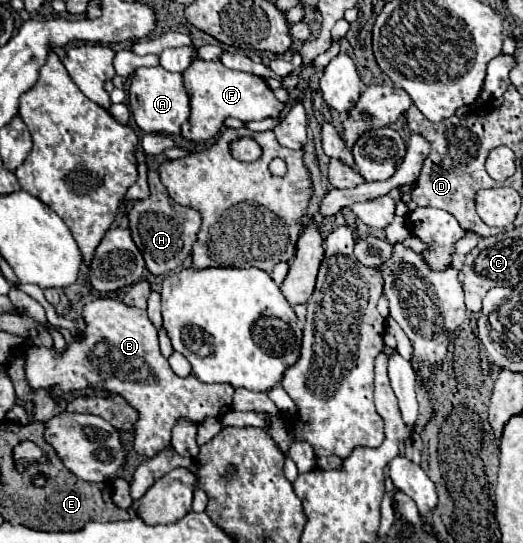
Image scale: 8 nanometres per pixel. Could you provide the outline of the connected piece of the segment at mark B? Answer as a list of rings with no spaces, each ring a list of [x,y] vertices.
[[[105,297],[105,299],[95,299],[95,301],[87,303],[83,309],[83,317],[87,323],[85,331],[83,331],[83,339],[71,343],[61,355],[55,355],[53,349],[43,349],[43,347],[41,349],[39,347],[25,349],[25,377],[33,389],[57,387],[59,391],[67,393],[67,391],[87,389],[87,387],[99,387],[99,389],[123,395],[139,411],[139,421],[137,421],[135,433],[133,433],[133,437],[135,437],[133,447],[137,453],[141,453],[145,457],[157,455],[171,441],[171,429],[177,419],[187,417],[199,425],[205,421],[205,417],[219,419],[231,409],[233,387],[221,385],[221,383],[215,383],[215,385],[201,383],[195,375],[181,379],[179,375],[173,373],[167,359],[159,353],[157,329],[149,321],[147,311],[127,307],[123,301]]]

